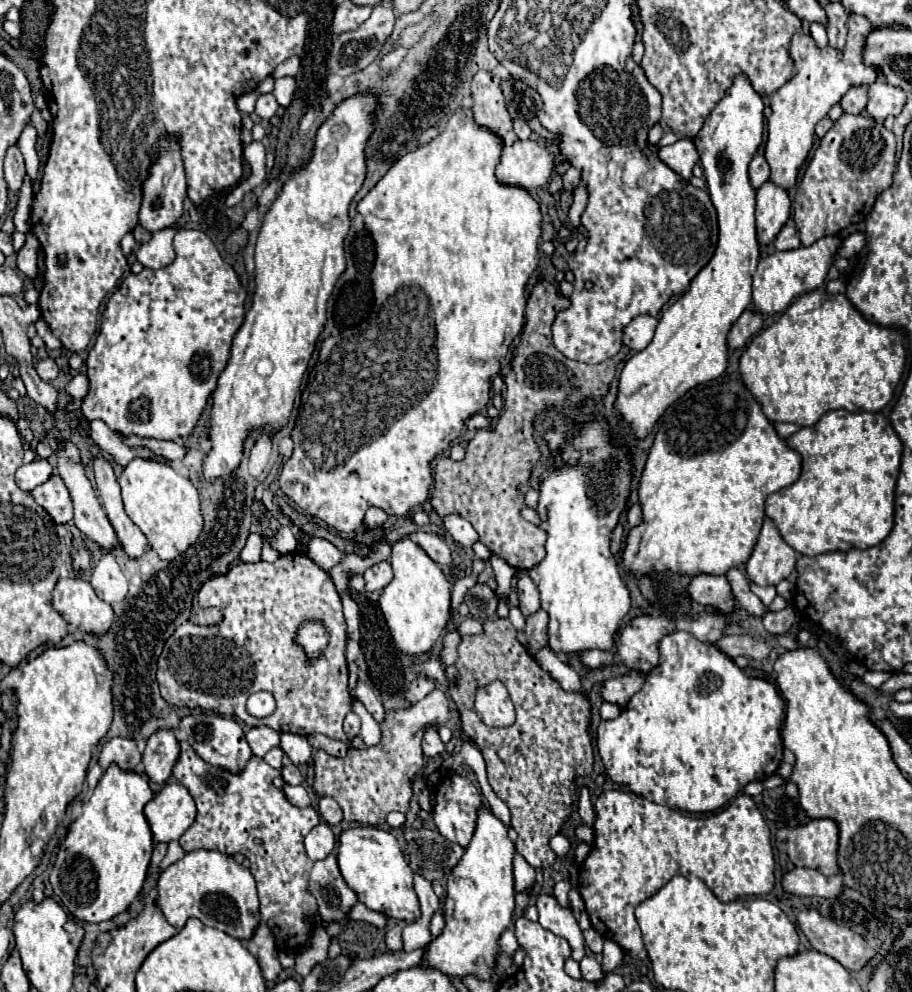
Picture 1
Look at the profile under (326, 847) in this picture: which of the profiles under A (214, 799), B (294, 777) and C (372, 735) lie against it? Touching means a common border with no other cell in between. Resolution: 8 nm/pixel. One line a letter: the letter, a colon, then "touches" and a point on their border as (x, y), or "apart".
A: touches (304, 843)
B: apart
C: apart

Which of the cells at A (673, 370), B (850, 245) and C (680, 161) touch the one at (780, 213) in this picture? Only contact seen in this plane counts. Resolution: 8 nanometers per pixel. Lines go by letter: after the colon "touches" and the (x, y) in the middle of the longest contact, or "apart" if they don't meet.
A: touches (755, 220)
B: apart
C: apart

